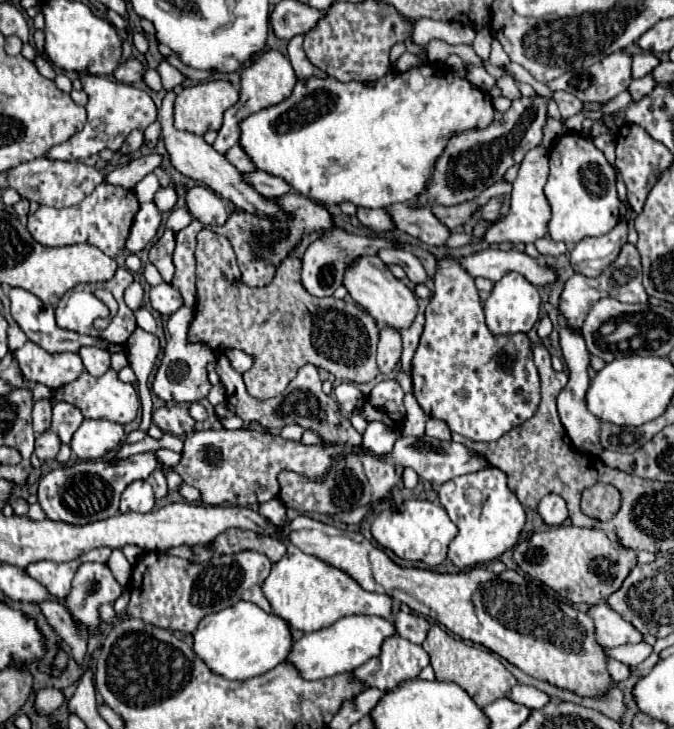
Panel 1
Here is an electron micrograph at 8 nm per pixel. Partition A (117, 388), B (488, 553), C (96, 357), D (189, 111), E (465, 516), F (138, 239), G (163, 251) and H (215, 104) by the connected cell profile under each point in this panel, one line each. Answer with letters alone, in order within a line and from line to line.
A
B E
C
D H
F
G

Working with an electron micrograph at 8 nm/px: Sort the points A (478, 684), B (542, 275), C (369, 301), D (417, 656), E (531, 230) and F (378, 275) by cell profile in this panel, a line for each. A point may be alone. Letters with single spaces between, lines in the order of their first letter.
A
B
C F
D
E

